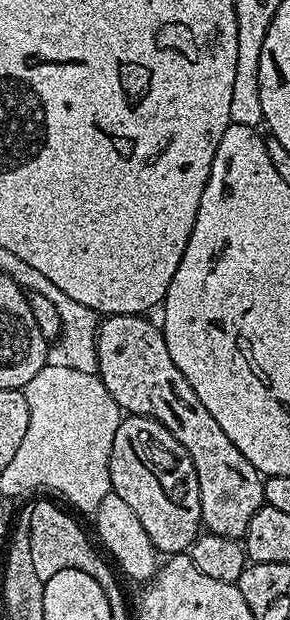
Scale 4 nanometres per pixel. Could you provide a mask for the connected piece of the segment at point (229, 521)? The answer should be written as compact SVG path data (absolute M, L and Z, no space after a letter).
M145 315L104 316L97 329L97 375L122 412L159 421L187 449L199 481L204 530L219 537L244 540L251 517L266 506L265 479L231 445L231 437L219 429L195 389L187 385L187 377L179 373L171 353L167 353L164 330Z

